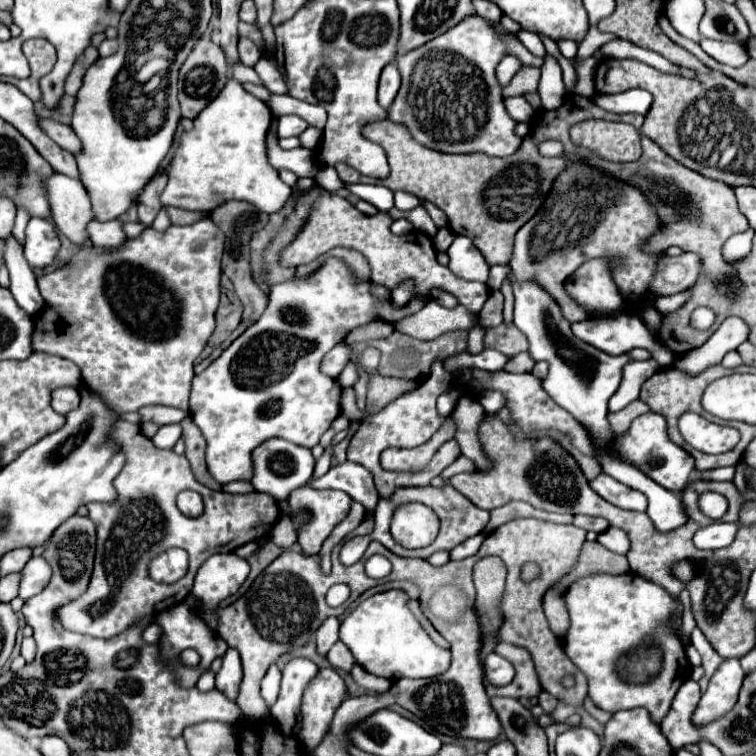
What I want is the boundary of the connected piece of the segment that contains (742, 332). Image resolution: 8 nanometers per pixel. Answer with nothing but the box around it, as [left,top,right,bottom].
[673,316,749,375]

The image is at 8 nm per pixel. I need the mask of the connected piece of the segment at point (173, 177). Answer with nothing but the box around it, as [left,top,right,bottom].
[161,78,293,214]

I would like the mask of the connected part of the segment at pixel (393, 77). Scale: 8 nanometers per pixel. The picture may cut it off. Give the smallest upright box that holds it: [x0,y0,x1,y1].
[379,62,401,108]

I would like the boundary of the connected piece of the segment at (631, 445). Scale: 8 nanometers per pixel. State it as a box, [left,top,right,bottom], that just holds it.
[613,412,695,492]

